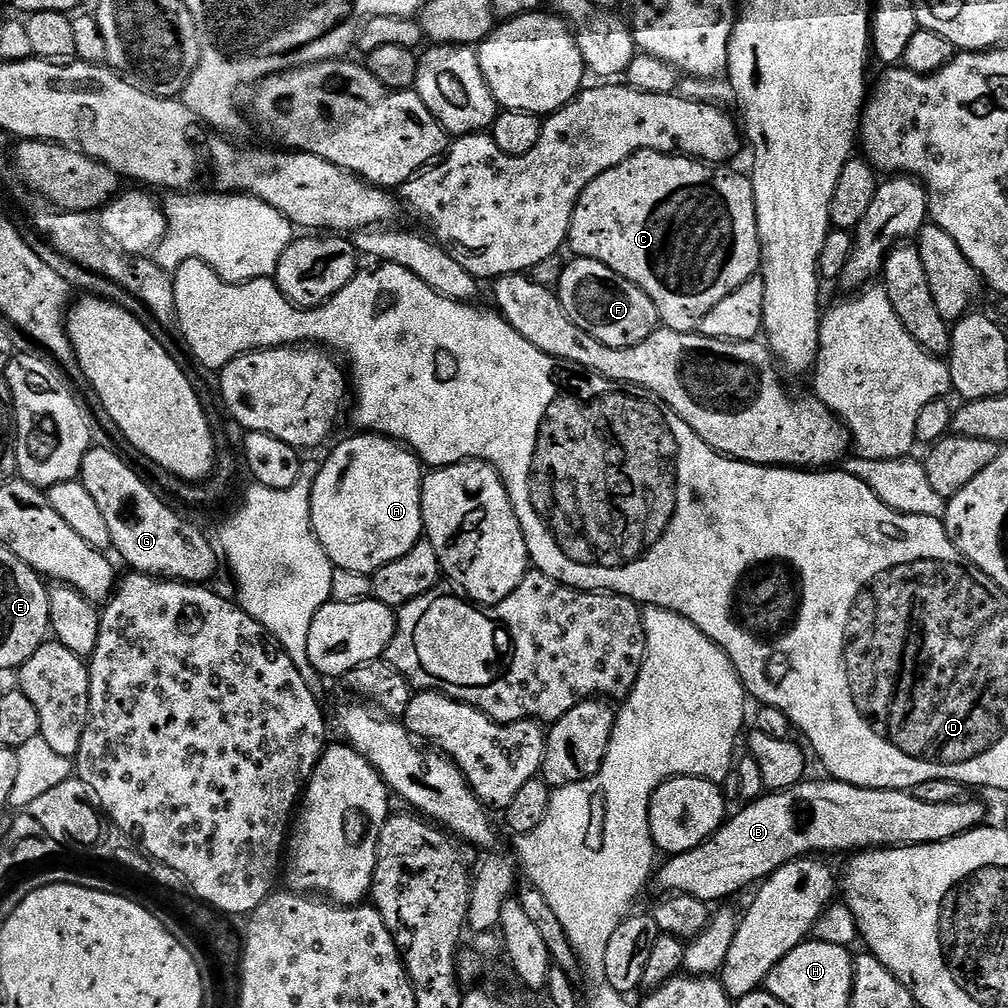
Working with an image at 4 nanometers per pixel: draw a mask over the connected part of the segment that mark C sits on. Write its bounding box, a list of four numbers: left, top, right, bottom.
[566,152,762,332]

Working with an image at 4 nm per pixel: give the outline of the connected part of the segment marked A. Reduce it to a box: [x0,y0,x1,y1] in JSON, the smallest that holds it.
[312,434,426,577]

